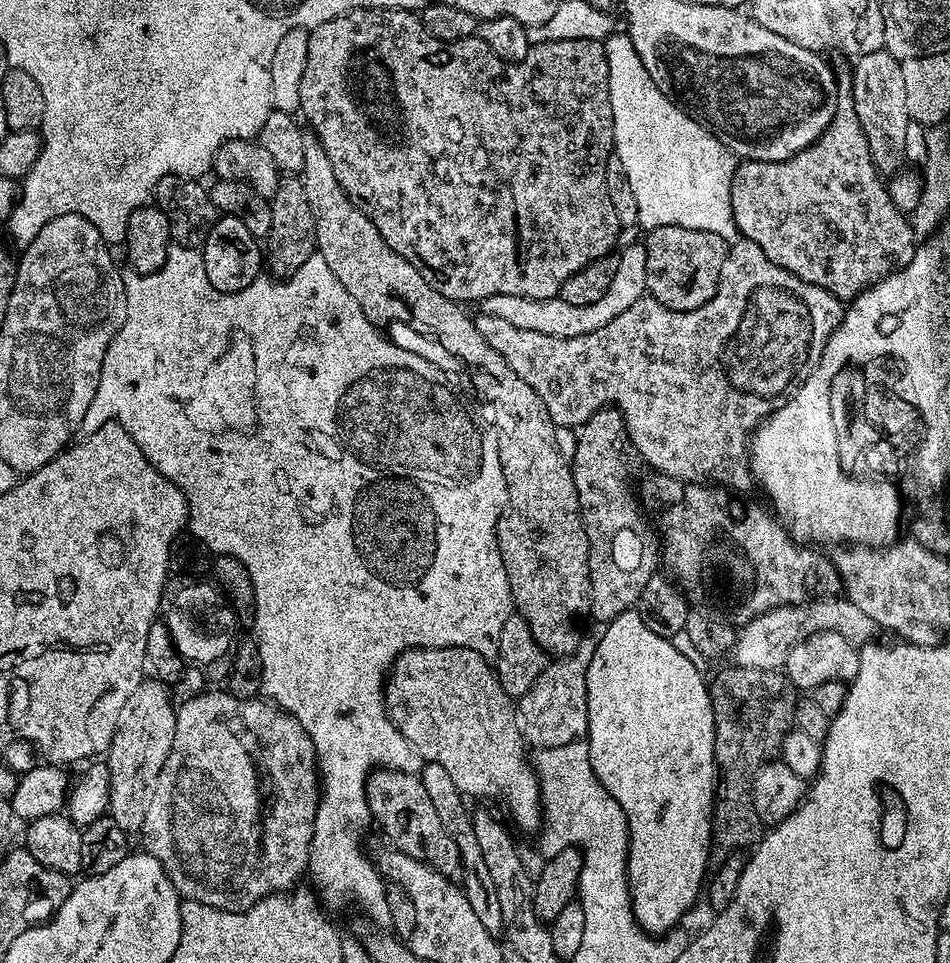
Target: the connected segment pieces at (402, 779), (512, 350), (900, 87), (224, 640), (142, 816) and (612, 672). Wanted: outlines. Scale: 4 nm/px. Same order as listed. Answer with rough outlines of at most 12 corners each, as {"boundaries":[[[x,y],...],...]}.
{"boundaries":[[[377,768],[368,815],[391,847],[460,879],[460,855],[415,771]],[[731,241],[714,298],[585,336],[477,315],[575,430],[754,484],[750,433],[845,305]],[[883,50],[852,69],[858,122],[881,173],[910,119],[901,61]],[[204,580],[171,581],[162,619],[186,662],[233,647],[238,617]],[[146,678],[106,753],[107,815],[139,833],[174,746],[169,685]],[[633,610],[586,670],[588,749],[628,823],[637,924],[701,899],[712,693]]]}

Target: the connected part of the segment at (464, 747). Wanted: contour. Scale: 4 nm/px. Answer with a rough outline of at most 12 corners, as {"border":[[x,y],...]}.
{"border":[[408,648],[384,707],[465,797],[535,833],[513,697],[469,648]]}

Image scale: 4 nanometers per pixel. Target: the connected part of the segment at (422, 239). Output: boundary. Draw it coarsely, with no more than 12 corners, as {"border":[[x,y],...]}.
{"border":[[355,8],[300,112],[438,294],[555,300],[622,235],[600,40]]}

